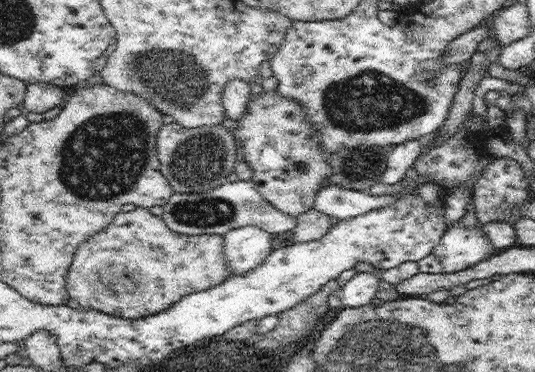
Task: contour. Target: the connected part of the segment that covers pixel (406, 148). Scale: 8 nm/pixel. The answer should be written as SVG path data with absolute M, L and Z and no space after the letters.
M411 139L401 145L395 145L387 157L387 167L379 181L393 185L399 183L405 175L411 175L411 167L415 165L423 143L425 143L423 139Z

